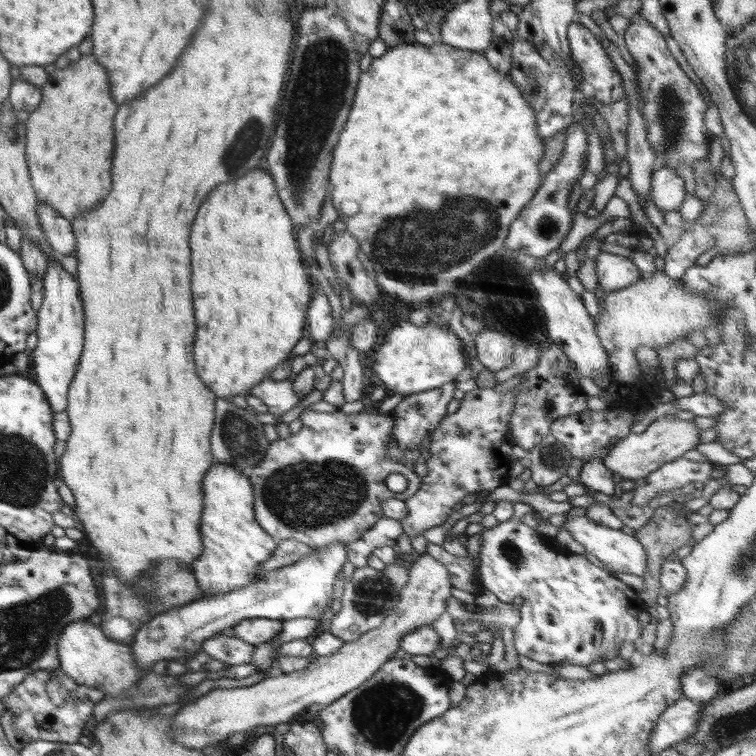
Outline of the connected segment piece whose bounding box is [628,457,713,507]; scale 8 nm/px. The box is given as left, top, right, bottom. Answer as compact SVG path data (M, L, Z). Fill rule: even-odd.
M678 457L662 465L646 477L646 484L636 487L629 506L646 506L651 498L658 497L660 492L674 491L689 482L706 483L712 478L711 462L694 462Z

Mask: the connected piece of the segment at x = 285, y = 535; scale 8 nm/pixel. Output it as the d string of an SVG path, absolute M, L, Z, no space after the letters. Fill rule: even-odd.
M374 407L370 408L370 412L363 410L347 415L340 410L326 413L306 409L299 419L302 422L300 431L288 438L272 441L262 461L258 461L258 465L248 474L255 494L256 522L276 541L292 538L312 548L344 541L348 546L385 516L382 511L384 500L398 498L406 502L410 495L418 491L421 476L414 472L413 467L390 462L386 454L386 443L390 443L394 427L392 412L383 414L378 407ZM390 474L402 474L408 481L408 487L402 493L394 493L386 487L384 480Z

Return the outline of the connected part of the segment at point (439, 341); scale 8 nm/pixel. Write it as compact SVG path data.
M409 320L400 321L392 326L385 338L385 343L375 351L371 369L389 395L398 393L405 397L432 390L459 378L467 371L461 354L464 344L449 326L441 327L431 321L416 326Z

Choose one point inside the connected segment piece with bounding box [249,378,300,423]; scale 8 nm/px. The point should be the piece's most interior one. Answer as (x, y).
(279, 396)

